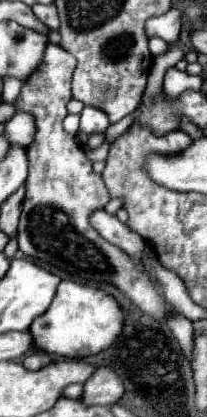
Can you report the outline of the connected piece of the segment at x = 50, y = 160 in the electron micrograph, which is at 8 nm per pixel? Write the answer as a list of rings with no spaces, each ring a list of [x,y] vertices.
[[[47,44],[41,64],[35,74],[27,78],[17,98],[17,110],[31,112],[37,124],[35,140],[27,148],[29,176],[25,182],[27,194],[19,220],[19,250],[25,256],[47,262],[85,282],[107,282],[121,290],[141,312],[153,320],[167,322],[173,308],[165,302],[155,282],[151,282],[151,278],[137,268],[135,260],[127,252],[109,244],[89,224],[91,212],[103,208],[111,196],[103,178],[93,174],[91,160],[77,144],[75,136],[63,130],[67,102],[71,100],[71,76],[75,62],[75,56],[67,50]]]

